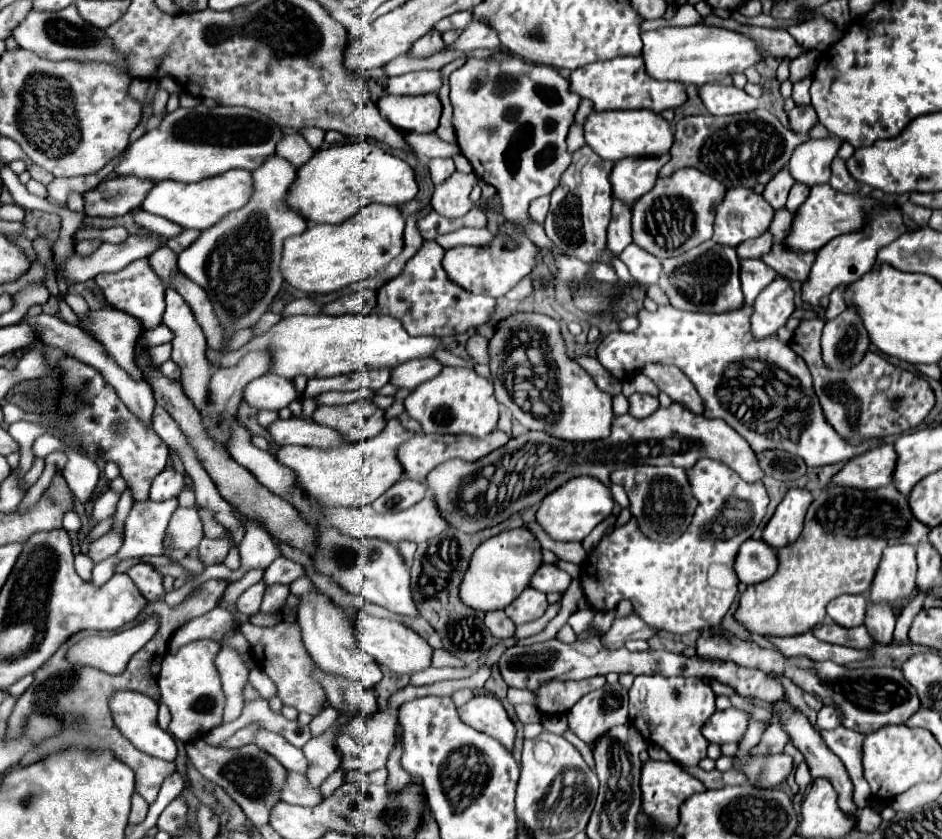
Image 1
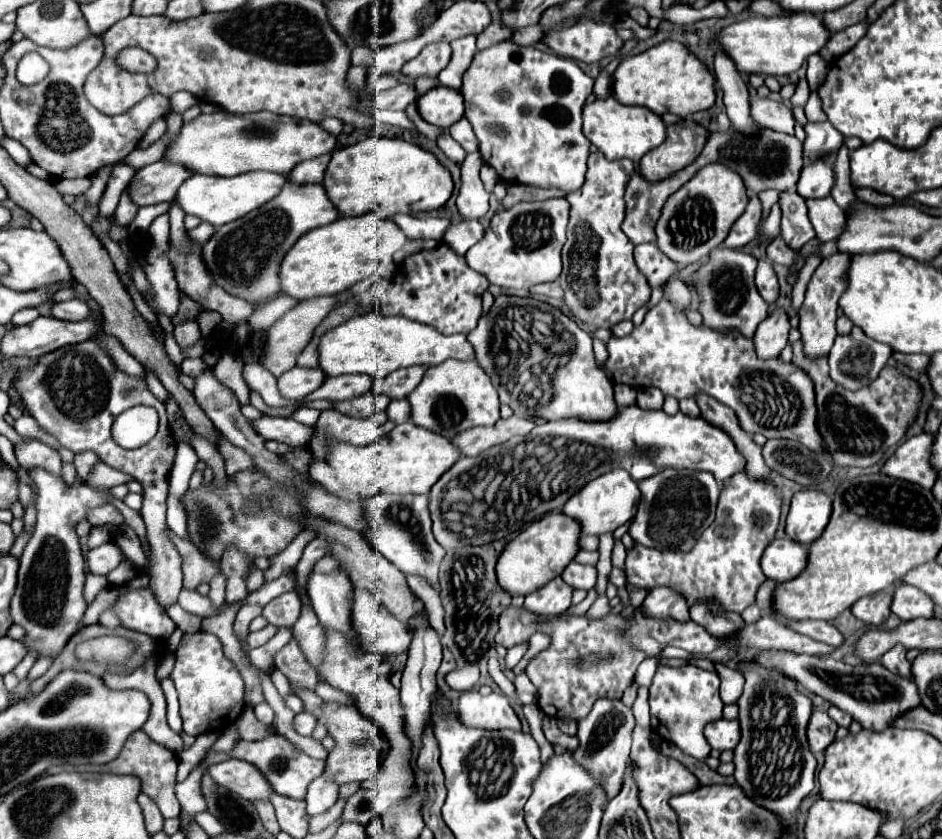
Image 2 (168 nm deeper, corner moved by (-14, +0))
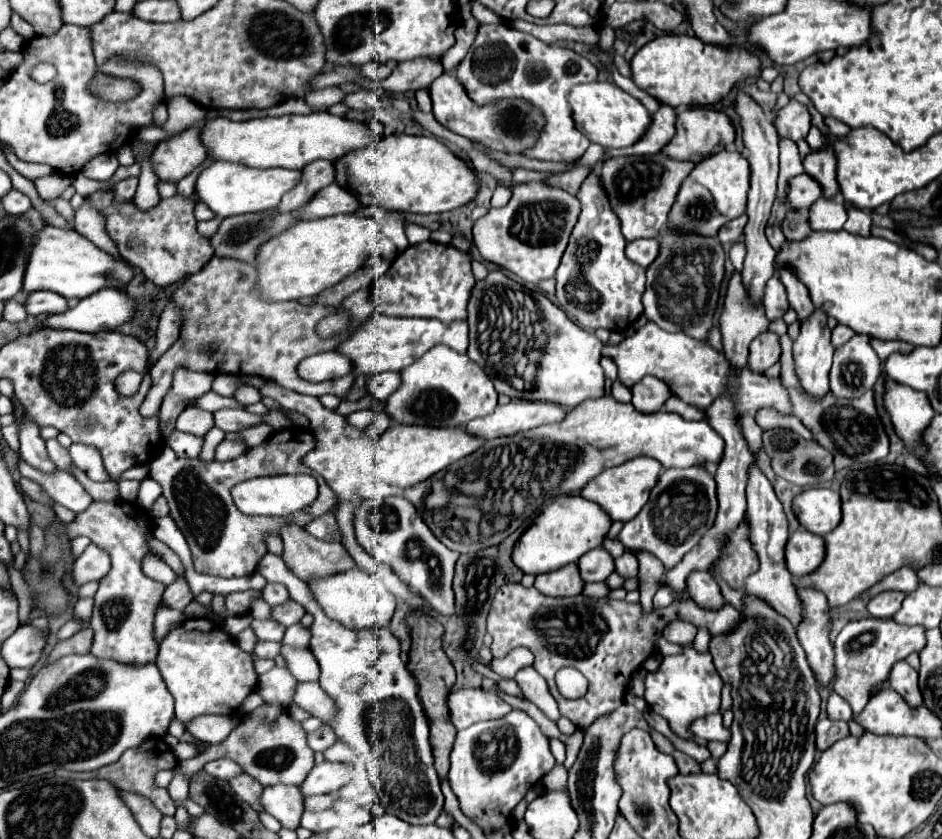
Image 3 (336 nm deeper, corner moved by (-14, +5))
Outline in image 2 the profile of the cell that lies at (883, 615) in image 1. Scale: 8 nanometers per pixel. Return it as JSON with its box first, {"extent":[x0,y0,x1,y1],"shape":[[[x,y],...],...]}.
{"extent":[880,645,912,675],"shape":[[[894,645],[894,649],[890,649],[880,663],[884,667],[888,667],[890,671],[898,673],[898,675],[912,675],[910,673],[910,661],[906,659],[906,649],[900,649],[900,645]]]}

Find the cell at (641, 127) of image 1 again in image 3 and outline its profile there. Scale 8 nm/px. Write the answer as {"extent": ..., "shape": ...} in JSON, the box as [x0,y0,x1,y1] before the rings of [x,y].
{"extent":[568,82,650,148],"shape":[[[590,82],[576,84],[568,96],[572,108],[574,126],[594,144],[604,148],[626,148],[642,138],[650,124],[650,112],[628,92],[618,88],[614,82]]]}

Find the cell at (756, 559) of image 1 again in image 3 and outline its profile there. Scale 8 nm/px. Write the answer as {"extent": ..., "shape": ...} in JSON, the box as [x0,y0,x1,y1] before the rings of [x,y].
{"extent":[786,528,826,576],"shape":[[[798,528],[786,542],[786,564],[792,576],[806,576],[818,570],[818,564],[826,558],[826,544],[822,536]]]}

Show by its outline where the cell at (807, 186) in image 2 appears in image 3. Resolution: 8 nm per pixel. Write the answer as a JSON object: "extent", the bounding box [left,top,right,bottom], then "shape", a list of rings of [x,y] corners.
{"extent":[784,174,822,208],"shape":[[[806,174],[794,176],[788,180],[788,192],[784,198],[784,204],[788,208],[810,208],[814,200],[822,196],[822,188],[818,188],[818,182],[812,180]]]}

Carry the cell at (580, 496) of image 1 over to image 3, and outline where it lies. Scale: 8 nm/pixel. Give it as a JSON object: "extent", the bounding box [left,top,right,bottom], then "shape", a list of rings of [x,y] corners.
{"extent":[580,458,662,522],"shape":[[[634,458],[634,460],[628,460],[626,464],[620,464],[616,468],[608,468],[606,472],[598,474],[594,480],[590,480],[584,486],[584,490],[580,494],[586,500],[600,504],[610,514],[612,520],[628,522],[644,508],[646,500],[650,498],[650,490],[658,482],[660,470],[662,470],[662,464],[654,458]]]}

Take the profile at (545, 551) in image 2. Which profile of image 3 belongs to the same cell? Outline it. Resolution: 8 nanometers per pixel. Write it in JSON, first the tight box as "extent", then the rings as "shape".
{"extent":[512,494,610,576],"shape":[[[580,494],[558,496],[558,500],[550,502],[548,508],[540,512],[538,522],[534,522],[516,542],[512,560],[524,574],[536,576],[542,572],[558,570],[570,562],[578,562],[580,556],[588,550],[602,546],[610,526],[610,516],[606,516],[606,512],[602,512],[598,504],[582,498]]]}

